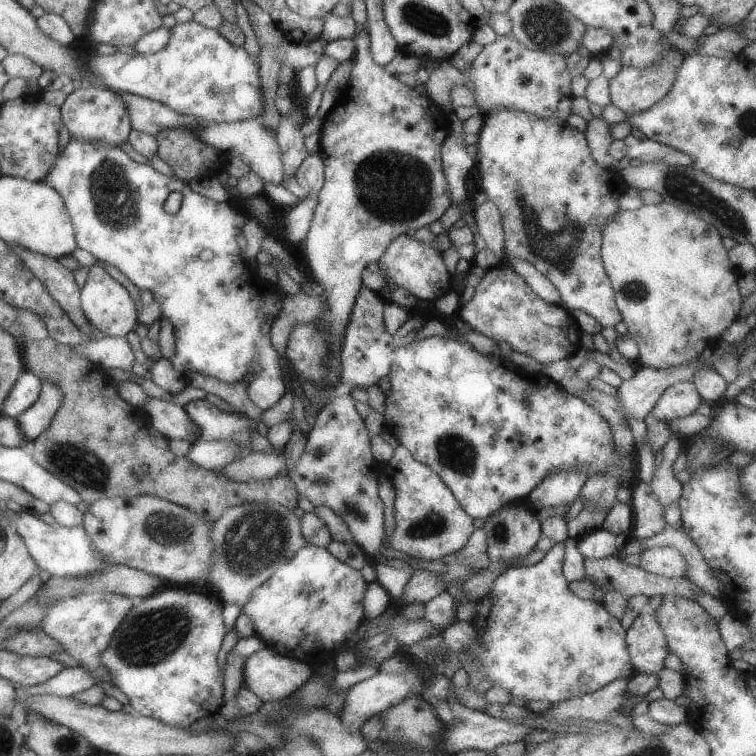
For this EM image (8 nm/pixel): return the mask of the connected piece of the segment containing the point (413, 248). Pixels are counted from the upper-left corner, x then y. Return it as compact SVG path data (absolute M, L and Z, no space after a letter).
M401 234L393 238L383 256L377 260L377 267L381 271L381 276L385 278L386 287L384 290L390 292L393 286L403 288L416 300L425 300L427 303L435 301L447 292L453 291L451 287L451 275L447 272L440 252L428 243L417 242L409 234Z

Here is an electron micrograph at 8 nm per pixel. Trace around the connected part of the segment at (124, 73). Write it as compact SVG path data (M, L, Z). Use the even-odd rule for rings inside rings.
M191 20L176 23L169 42L155 54L115 52L85 60L89 76L115 93L127 92L171 108L177 114L190 115L205 122L233 122L255 119L263 114L261 82L257 58L249 56L242 46L235 47L219 34Z

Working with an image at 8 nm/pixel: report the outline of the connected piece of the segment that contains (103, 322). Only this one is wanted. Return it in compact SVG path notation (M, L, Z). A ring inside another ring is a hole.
M101 266L88 268L85 284L80 288L80 306L85 320L99 330L104 337L124 337L128 332L134 331L138 324L135 320L137 314L133 300L128 296L127 290L116 282Z

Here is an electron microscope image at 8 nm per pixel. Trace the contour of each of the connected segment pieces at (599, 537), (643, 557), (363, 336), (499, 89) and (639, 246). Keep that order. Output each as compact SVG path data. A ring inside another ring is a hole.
M591 528L590 532L583 534L576 544L577 550L584 558L621 557L621 550L625 545L625 536L611 534L609 530Z
M671 546L651 547L639 552L637 568L663 577L682 578L685 574L683 556Z
M364 285L356 295L350 320L345 328L341 352L339 352L341 389L344 389L346 385L363 388L376 385L377 380L389 372L389 366L393 360L393 350L397 347L398 342L387 333L383 325L383 304L384 301L379 298L379 293L371 291Z
M511 33L495 36L491 44L481 51L470 63L469 85L481 113L497 108L509 108L541 118L557 118L565 121L571 115L571 78L566 68L566 58L559 54L529 50L517 42Z
M663 201L642 205L637 210L622 212L618 209L603 224L601 262L613 288L621 321L637 346L639 362L643 367L663 370L697 360L709 340L720 338L721 332L737 319L743 302L737 285L740 273L729 261L728 251L721 244L722 237L715 226L706 224L693 212Z

